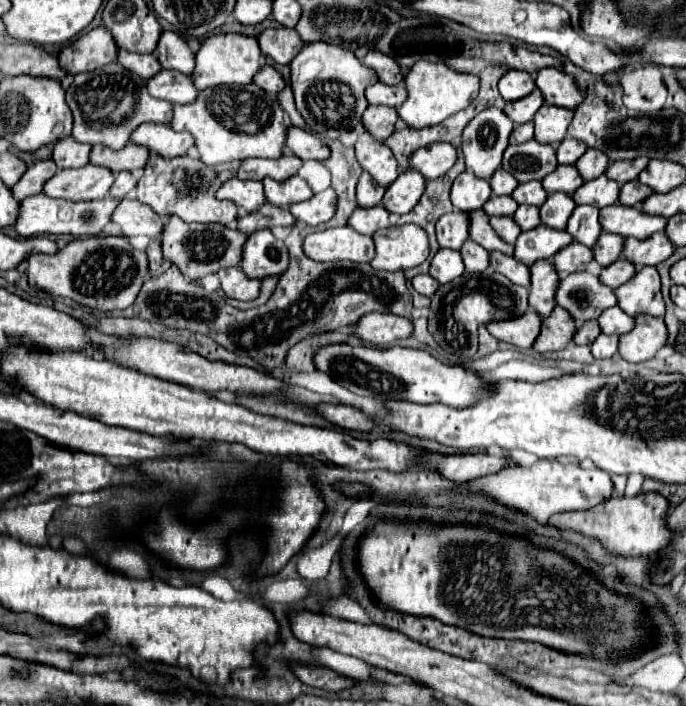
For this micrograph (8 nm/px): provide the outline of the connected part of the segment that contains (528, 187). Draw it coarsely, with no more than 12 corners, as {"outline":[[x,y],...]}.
{"outline":[[541,182],[519,184],[511,198],[517,204],[541,206],[547,198]]}

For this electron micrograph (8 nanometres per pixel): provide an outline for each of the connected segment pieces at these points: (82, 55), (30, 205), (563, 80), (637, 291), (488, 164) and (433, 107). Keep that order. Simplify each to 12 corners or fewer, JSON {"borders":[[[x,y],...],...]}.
{"borders":[[[97,26],[65,46],[69,74],[115,62],[113,36]],[[117,200],[19,202],[19,236],[97,236]],[[541,68],[535,86],[545,104],[575,108],[583,102],[573,76]],[[643,266],[615,288],[619,308],[629,314],[663,316],[655,266]],[[501,108],[479,112],[461,134],[467,170],[489,180],[513,122]],[[419,60],[405,74],[411,128],[467,108],[479,78]]]}

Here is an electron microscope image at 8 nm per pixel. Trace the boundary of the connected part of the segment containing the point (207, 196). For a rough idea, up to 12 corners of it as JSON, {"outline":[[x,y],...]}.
{"outline":[[155,152],[137,200],[185,222],[229,224],[217,174],[189,156]]}

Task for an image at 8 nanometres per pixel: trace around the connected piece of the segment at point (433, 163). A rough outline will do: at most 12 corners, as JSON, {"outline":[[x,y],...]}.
{"outline":[[433,142],[409,156],[425,180],[443,176],[457,160],[447,142]]}

